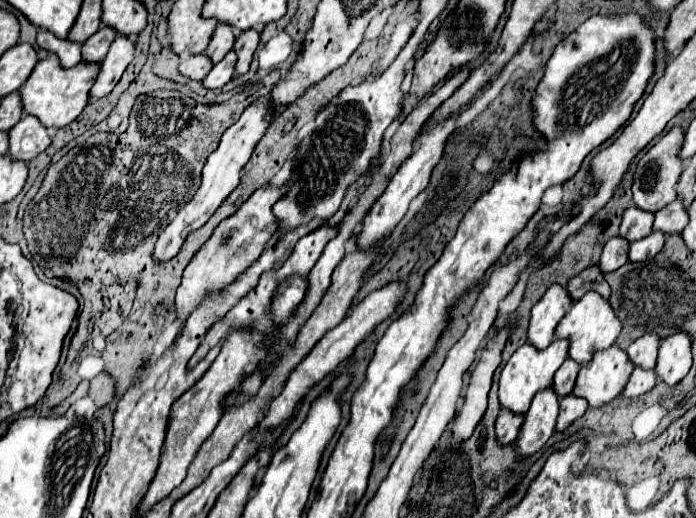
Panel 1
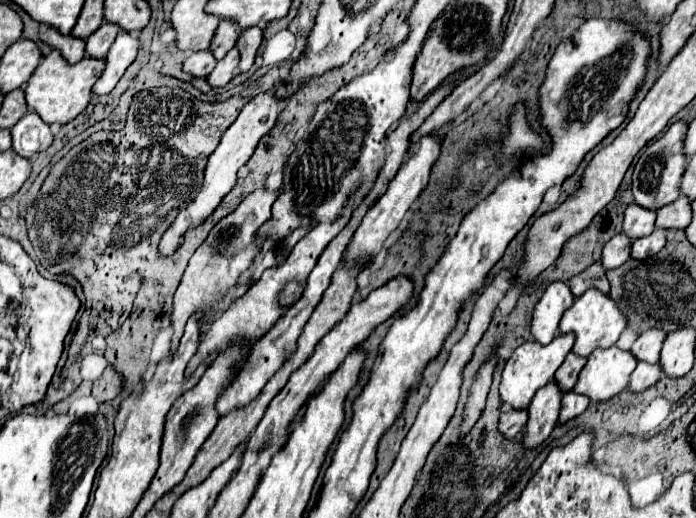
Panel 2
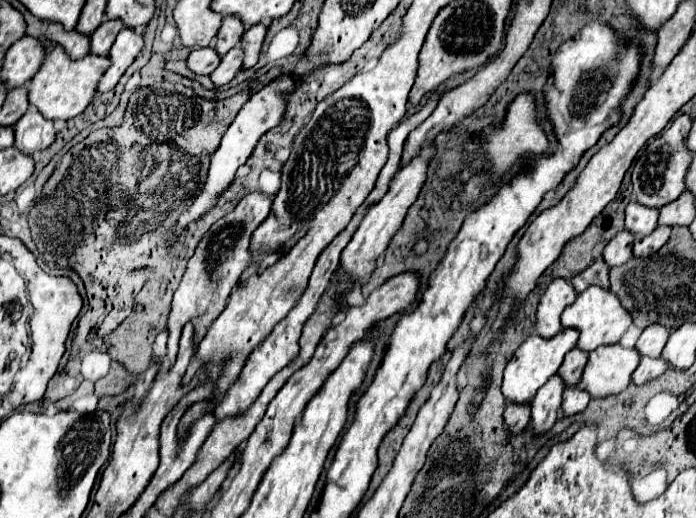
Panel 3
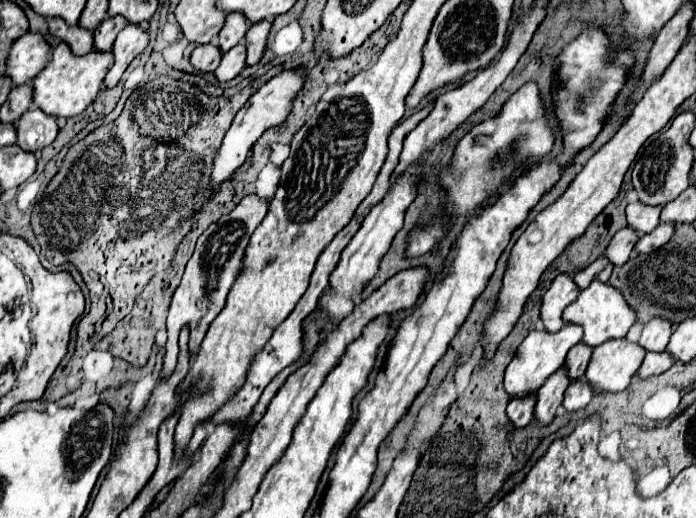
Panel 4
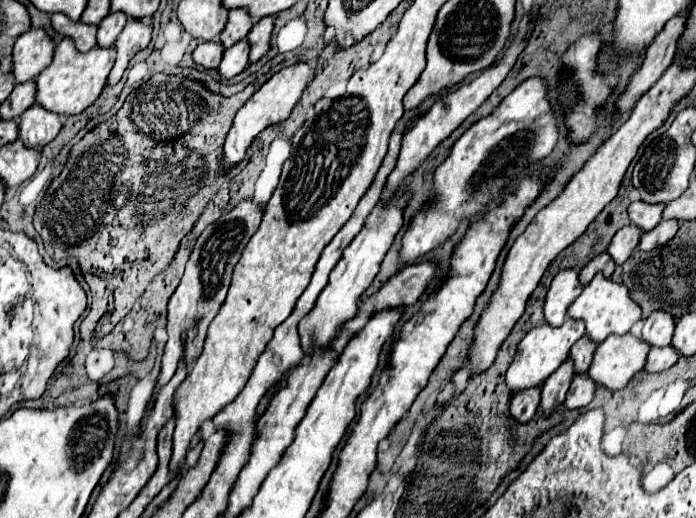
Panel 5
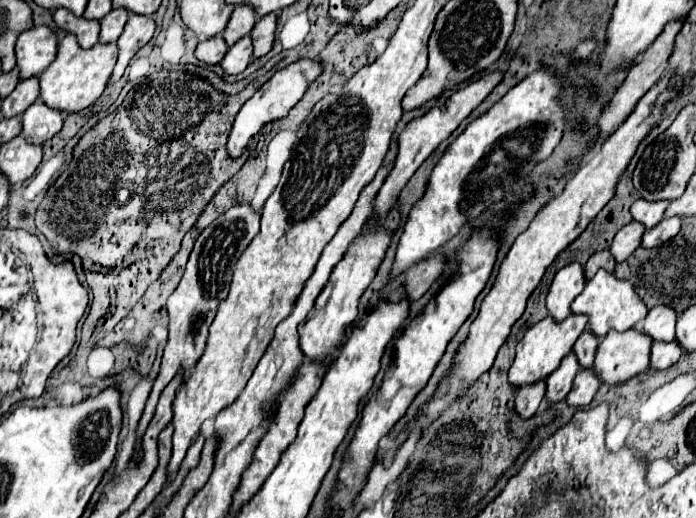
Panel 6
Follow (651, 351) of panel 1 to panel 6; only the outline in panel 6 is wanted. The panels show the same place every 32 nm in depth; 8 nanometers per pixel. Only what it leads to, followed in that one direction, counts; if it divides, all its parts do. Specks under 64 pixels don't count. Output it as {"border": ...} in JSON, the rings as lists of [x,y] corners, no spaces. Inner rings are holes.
{"border":[[[656,306],[648,312],[644,320],[644,334],[652,338],[652,342],[672,342],[676,328],[676,312],[666,306]]]}

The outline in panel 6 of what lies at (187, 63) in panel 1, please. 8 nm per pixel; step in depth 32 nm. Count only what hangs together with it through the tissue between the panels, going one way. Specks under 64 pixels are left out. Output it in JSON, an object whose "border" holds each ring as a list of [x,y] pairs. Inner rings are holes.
{"border":[[[214,36],[212,40],[204,40],[198,44],[194,56],[202,62],[202,64],[208,64],[208,66],[216,66],[220,64],[220,60],[224,58],[228,46],[224,44],[224,38],[222,36]]]}

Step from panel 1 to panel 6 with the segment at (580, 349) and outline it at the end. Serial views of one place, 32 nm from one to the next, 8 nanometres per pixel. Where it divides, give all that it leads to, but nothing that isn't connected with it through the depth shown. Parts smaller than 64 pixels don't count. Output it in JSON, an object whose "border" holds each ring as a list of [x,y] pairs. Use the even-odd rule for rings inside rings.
{"border":[[[598,270],[596,276],[586,284],[584,292],[572,302],[570,312],[588,316],[588,330],[598,340],[602,340],[610,330],[616,330],[616,332],[630,330],[638,320],[642,320],[648,314],[644,302],[636,296],[632,284],[626,280],[618,280],[614,274],[604,270]]]}

